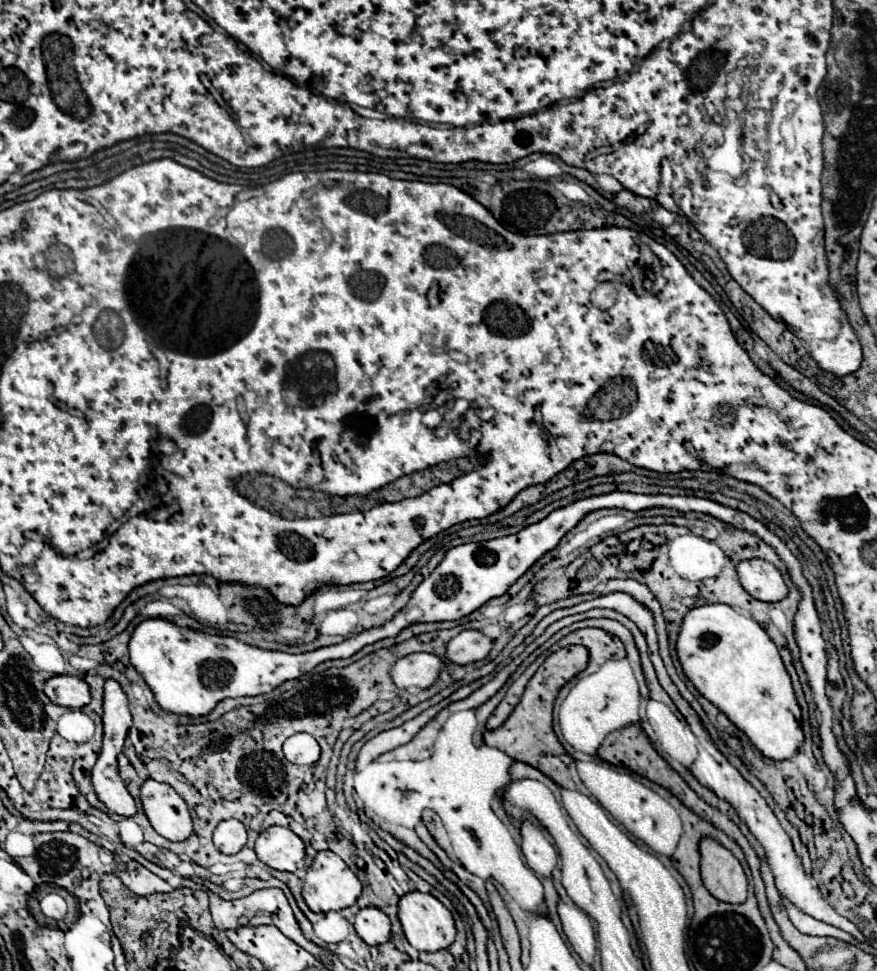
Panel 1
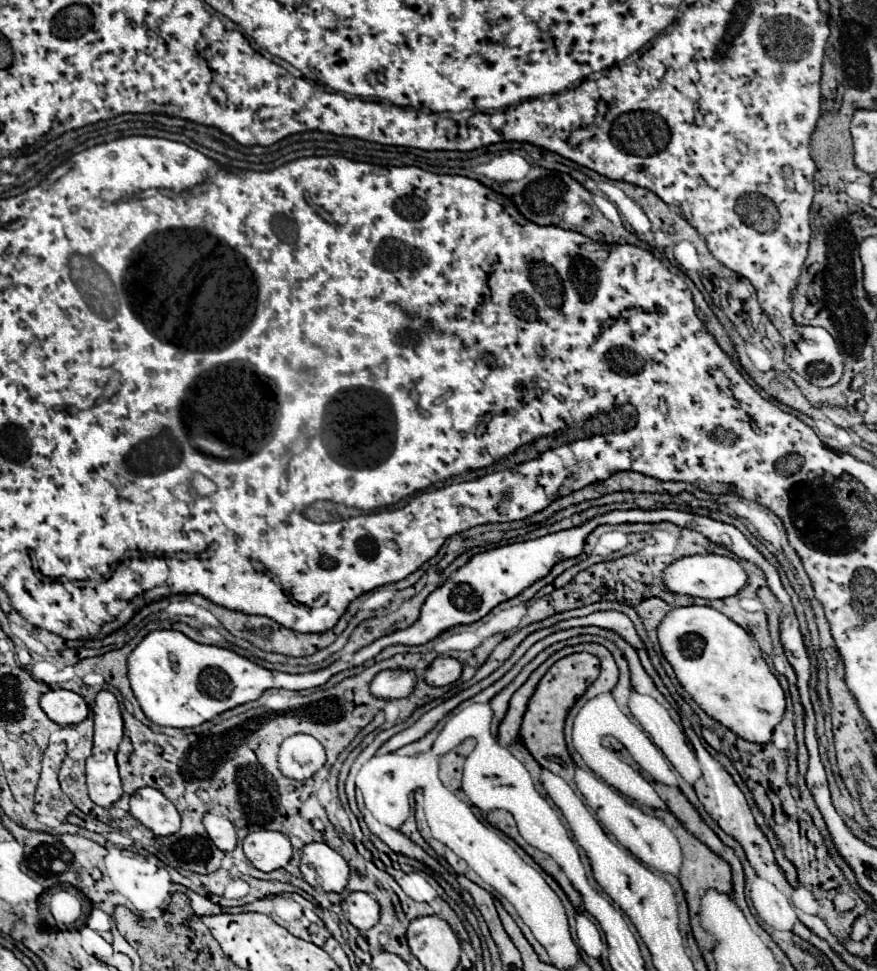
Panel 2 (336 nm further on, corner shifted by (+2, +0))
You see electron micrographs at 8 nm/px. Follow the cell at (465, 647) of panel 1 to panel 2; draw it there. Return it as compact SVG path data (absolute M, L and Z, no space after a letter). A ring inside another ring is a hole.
M436 657L430 667L426 669L426 683L434 685L434 687L442 687L442 685L450 685L454 683L462 673L462 663L454 657Z

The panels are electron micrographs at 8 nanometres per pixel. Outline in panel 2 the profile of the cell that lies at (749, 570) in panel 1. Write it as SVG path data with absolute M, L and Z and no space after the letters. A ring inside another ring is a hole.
M694 555L694 557L682 557L676 563L672 563L664 571L664 583L674 593L704 597L704 599L724 599L724 597L732 597L738 591L742 591L748 585L748 575L742 569L742 565L732 557Z

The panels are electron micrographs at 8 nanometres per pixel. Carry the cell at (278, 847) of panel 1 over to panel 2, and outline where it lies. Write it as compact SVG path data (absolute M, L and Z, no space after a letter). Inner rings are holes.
M256 831L244 839L244 855L260 871L274 871L286 867L292 859L290 839L280 831Z

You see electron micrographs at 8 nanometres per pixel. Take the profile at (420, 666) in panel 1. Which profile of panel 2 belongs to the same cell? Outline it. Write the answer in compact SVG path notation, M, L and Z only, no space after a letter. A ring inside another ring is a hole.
M384 669L372 683L370 693L380 699L400 699L408 697L416 687L416 677L408 669Z

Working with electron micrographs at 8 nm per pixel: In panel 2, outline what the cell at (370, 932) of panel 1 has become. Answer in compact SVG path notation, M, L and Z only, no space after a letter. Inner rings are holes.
M360 891L350 893L342 901L342 909L344 909L344 915L348 913L348 921L360 931L366 931L366 929L374 927L380 919L380 905L368 893L360 893Z

